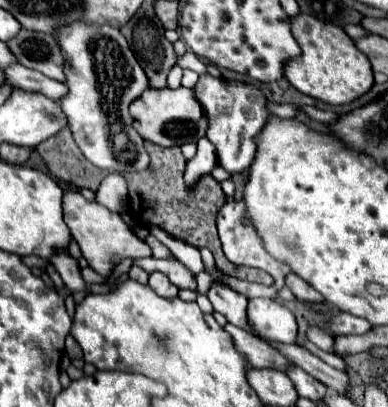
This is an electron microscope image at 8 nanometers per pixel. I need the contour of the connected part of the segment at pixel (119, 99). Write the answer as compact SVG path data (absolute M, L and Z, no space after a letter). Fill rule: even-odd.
M75 21L73 25L61 25L57 33L53 33L57 45L61 45L61 55L65 57L65 85L69 93L61 99L61 109L67 117L67 125L73 131L73 139L87 161L103 171L117 173L133 173L143 171L149 165L149 155L145 153L143 139L131 125L129 105L135 97L141 97L145 89L149 89L149 79L141 65L137 63L133 51L129 49L127 39L121 35L117 27L109 25L85 25Z

